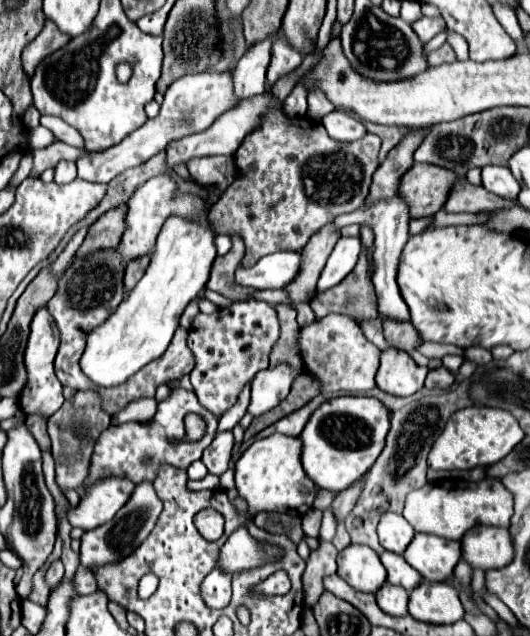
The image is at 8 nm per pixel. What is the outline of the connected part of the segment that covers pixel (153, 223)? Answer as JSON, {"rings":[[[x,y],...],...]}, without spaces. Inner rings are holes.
{"rings":[[[151,178],[149,182],[145,182],[137,192],[135,196],[127,202],[129,204],[129,212],[127,212],[127,230],[123,234],[123,240],[119,244],[119,252],[125,256],[125,258],[137,258],[137,256],[145,256],[145,254],[153,254],[153,248],[155,248],[155,238],[163,226],[163,222],[167,220],[167,216],[171,214],[181,214],[181,216],[187,216],[187,218],[195,218],[199,216],[207,204],[199,198],[199,196],[193,196],[193,194],[181,194],[181,196],[175,196],[175,180],[169,178],[169,184],[159,184],[157,178]]]}

